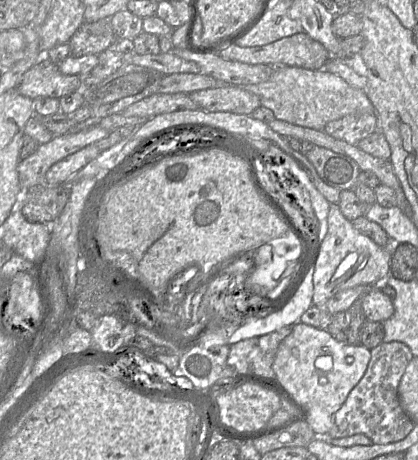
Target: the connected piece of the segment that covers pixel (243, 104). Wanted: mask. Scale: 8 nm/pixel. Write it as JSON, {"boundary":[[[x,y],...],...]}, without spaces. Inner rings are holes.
{"boundary":[[[222,85],[188,94],[199,109],[251,115],[260,106],[259,97],[235,85]]]}

